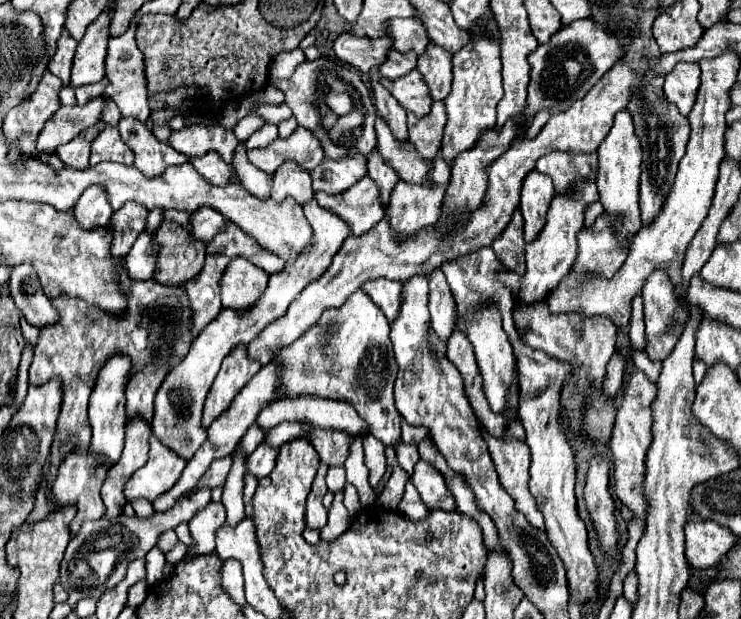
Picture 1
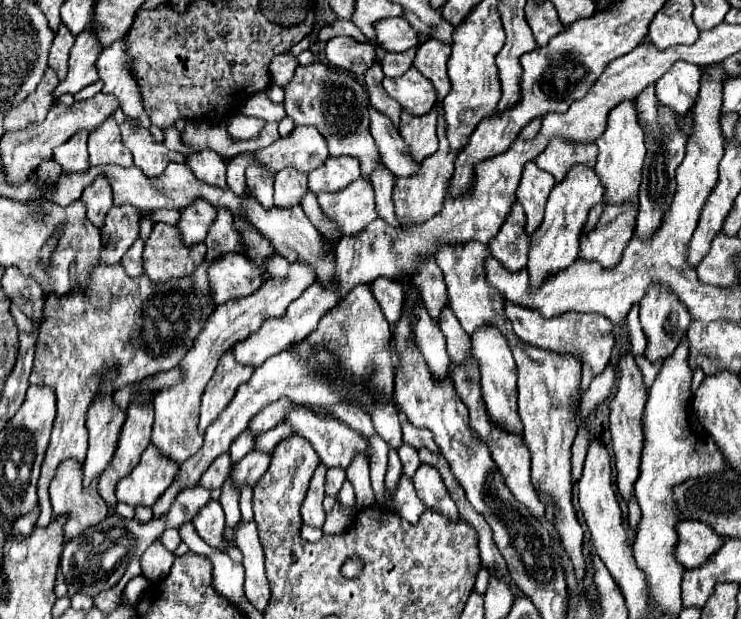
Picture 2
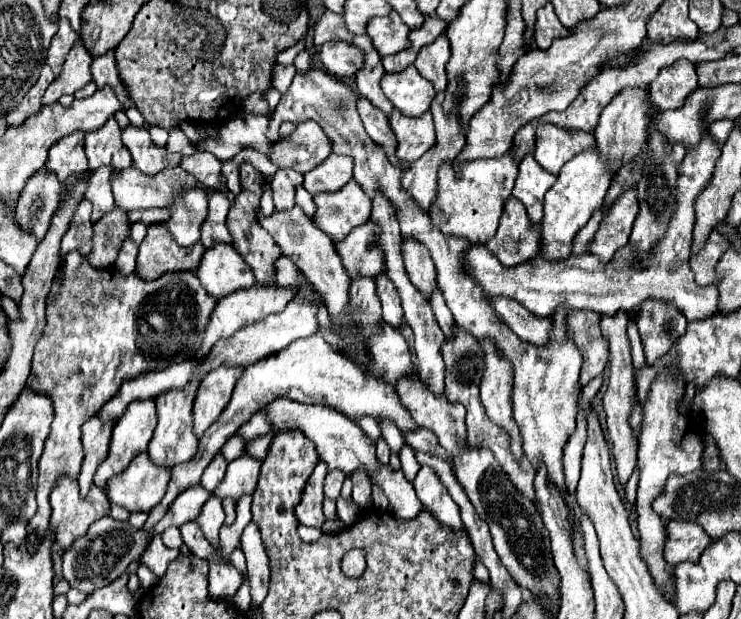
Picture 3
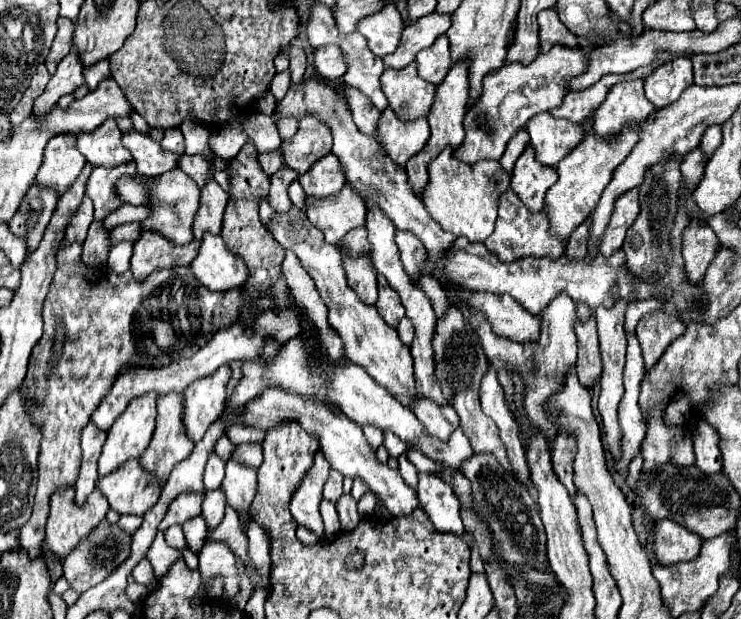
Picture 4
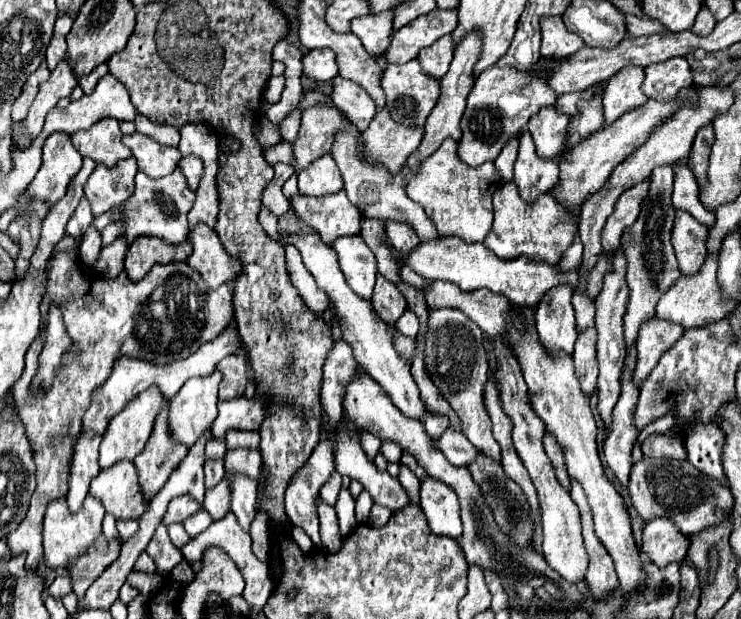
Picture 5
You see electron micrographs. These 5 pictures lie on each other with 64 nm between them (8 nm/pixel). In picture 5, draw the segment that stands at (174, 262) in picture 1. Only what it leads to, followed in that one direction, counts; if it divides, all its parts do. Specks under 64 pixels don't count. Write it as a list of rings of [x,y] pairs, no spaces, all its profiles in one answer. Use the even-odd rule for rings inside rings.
[[[142,236],[136,238],[126,252],[124,270],[132,282],[138,282],[144,278],[154,264],[168,264],[168,262],[180,262],[190,256],[190,242],[182,244],[168,244],[162,238],[156,236]]]

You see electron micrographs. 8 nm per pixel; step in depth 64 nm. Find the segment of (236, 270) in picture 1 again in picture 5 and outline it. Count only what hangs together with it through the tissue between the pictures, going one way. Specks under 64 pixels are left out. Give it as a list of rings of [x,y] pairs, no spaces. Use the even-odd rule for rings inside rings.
[[[198,222],[190,228],[188,240],[192,244],[192,254],[188,258],[188,264],[202,274],[202,278],[218,288],[224,282],[232,282],[242,266],[236,258],[228,256],[224,246],[220,244],[218,234],[208,228],[204,222]]]

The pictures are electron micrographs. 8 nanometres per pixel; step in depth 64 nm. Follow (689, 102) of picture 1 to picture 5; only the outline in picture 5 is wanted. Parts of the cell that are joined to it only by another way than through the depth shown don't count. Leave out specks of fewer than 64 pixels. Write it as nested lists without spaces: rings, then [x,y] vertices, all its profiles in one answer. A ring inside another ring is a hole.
[[[670,58],[666,62],[658,62],[654,66],[646,66],[646,80],[642,84],[642,90],[648,98],[668,102],[672,100],[678,90],[694,84],[690,66],[684,58]]]

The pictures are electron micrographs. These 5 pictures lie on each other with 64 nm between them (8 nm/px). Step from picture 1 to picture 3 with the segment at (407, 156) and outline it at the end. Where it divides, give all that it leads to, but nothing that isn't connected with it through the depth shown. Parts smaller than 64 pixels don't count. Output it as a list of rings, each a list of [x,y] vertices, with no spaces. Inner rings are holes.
[[[362,96],[356,100],[356,108],[358,108],[358,114],[360,114],[360,120],[362,120],[362,126],[364,126],[366,134],[368,134],[376,144],[380,144],[380,146],[386,150],[386,154],[388,154],[388,158],[390,158],[392,164],[404,168],[404,164],[394,156],[396,140],[394,140],[394,134],[392,134],[388,122],[386,122],[386,114],[382,114],[382,110],[378,110],[376,106],[372,106],[372,104],[370,104],[366,98],[362,98]]]

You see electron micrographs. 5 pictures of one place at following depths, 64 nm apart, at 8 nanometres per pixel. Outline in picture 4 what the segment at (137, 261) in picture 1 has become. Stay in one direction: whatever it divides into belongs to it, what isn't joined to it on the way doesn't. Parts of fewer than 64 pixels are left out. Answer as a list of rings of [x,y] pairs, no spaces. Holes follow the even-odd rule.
[[[118,242],[110,248],[106,266],[116,274],[124,274],[130,266],[130,256],[132,256],[132,244],[130,242]]]

